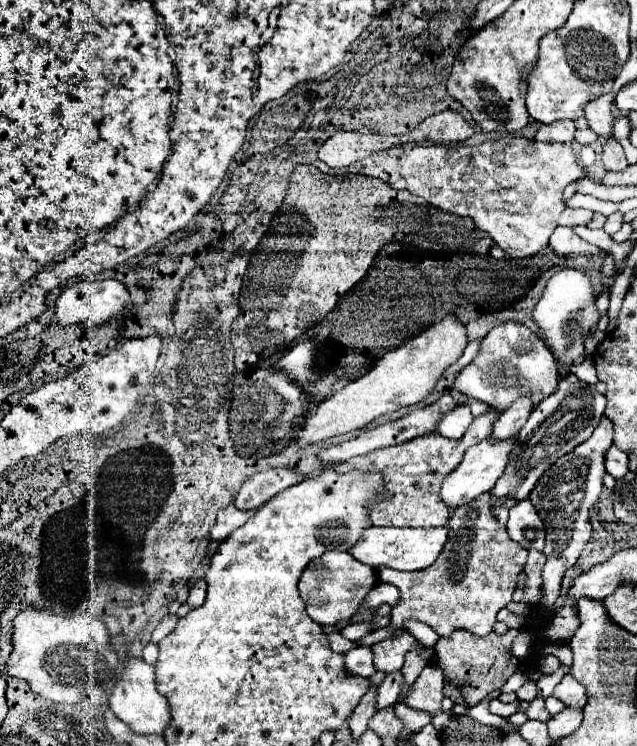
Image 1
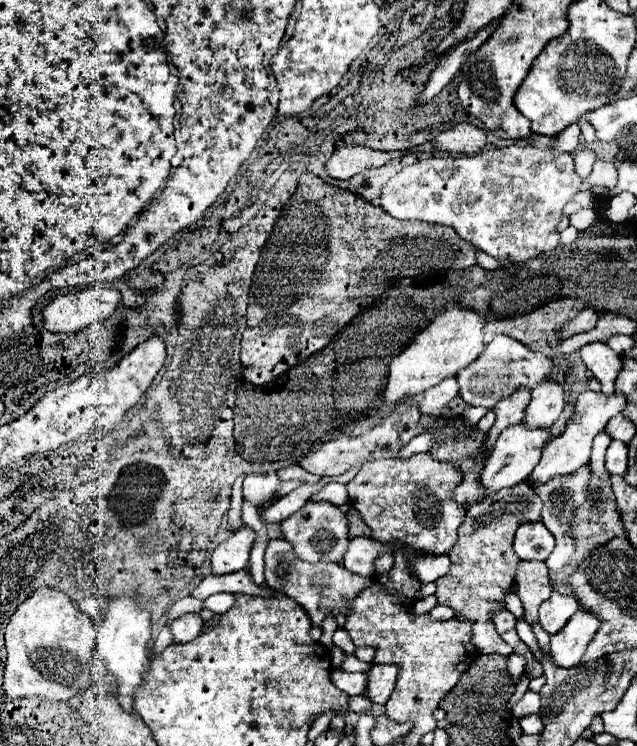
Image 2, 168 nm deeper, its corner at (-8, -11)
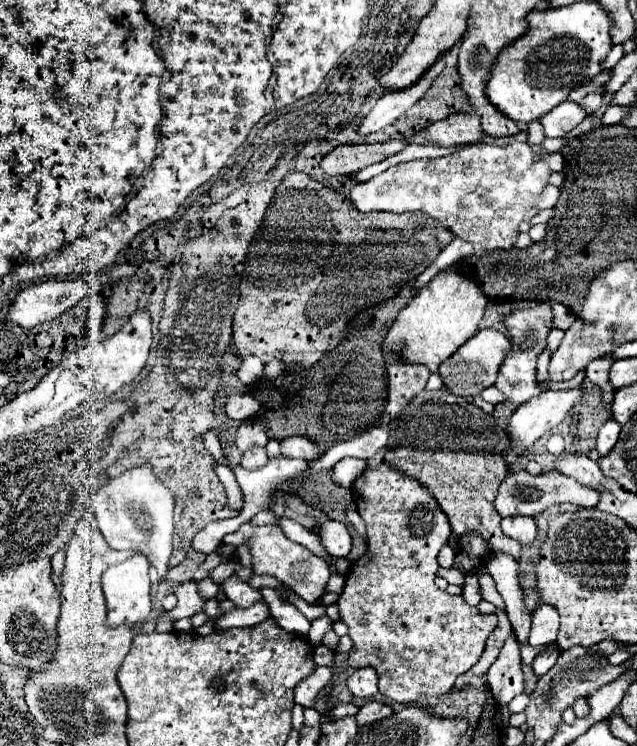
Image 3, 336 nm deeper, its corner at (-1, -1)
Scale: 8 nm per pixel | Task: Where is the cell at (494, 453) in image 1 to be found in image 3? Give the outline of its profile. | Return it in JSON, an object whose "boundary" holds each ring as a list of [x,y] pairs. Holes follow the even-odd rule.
{"boundary":[[[577,386],[573,390],[549,390],[549,392],[543,392],[539,396],[533,396],[529,402],[521,404],[513,416],[509,418],[509,440],[511,440],[511,450],[505,452],[505,462],[511,466],[515,464],[521,454],[531,446],[535,444],[547,430],[555,428],[559,422],[563,422],[563,418],[573,410],[573,406],[577,406],[579,402],[583,400],[583,388]]]}

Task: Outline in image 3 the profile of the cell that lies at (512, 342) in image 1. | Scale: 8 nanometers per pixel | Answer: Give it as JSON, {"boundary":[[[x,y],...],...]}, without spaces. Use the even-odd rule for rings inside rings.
{"boundary":[[[495,328],[479,330],[451,358],[447,358],[439,366],[439,376],[443,380],[443,386],[447,390],[451,390],[451,394],[457,394],[463,398],[473,398],[473,396],[481,394],[485,388],[495,384],[499,366],[501,366],[503,358],[507,356],[507,352],[511,352],[511,342],[501,332],[497,332]]]}

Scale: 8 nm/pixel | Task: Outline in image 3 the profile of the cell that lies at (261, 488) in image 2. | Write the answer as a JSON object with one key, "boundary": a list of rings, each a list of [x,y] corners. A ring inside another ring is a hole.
{"boundary":[[[253,446],[247,452],[243,452],[243,456],[241,456],[241,466],[243,468],[255,470],[255,468],[261,468],[265,464],[267,464],[267,452],[261,446]]]}

